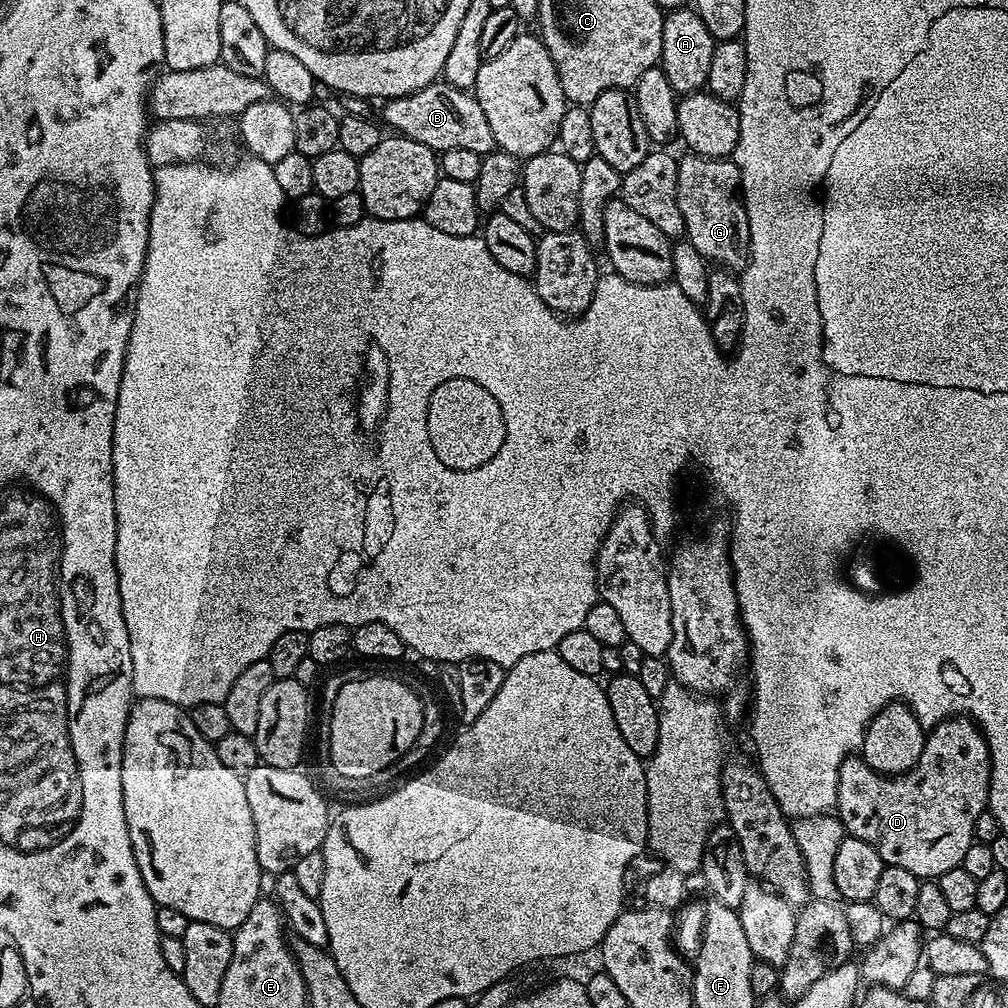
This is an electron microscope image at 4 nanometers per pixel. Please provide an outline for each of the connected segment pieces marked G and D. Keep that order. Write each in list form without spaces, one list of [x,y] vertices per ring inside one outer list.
[[[681,155],[678,160],[678,210],[682,210],[684,236],[705,260],[722,268],[747,268],[750,222],[740,191],[740,171],[735,159]]]
[[[954,716],[946,718],[941,724],[936,725],[935,728],[927,733],[925,749],[922,750],[922,756],[918,758],[917,764],[909,772],[902,773],[899,776],[888,777],[876,772],[867,765],[864,759],[861,759],[856,754],[844,759],[838,774],[838,798],[836,799],[835,811],[838,813],[840,821],[844,824],[845,833],[854,838],[862,838],[862,842],[870,842],[870,846],[874,846],[874,850],[878,850],[878,854],[883,858],[885,865],[902,866],[902,870],[910,870],[910,874],[921,878],[938,878],[942,874],[946,874],[946,870],[954,870],[963,865],[966,858],[966,850],[970,850],[970,846],[976,840],[974,822],[978,822],[978,814],[985,812],[988,807],[991,778],[992,759],[990,758],[987,740],[985,740],[979,728],[976,727],[974,721],[966,716]]]

